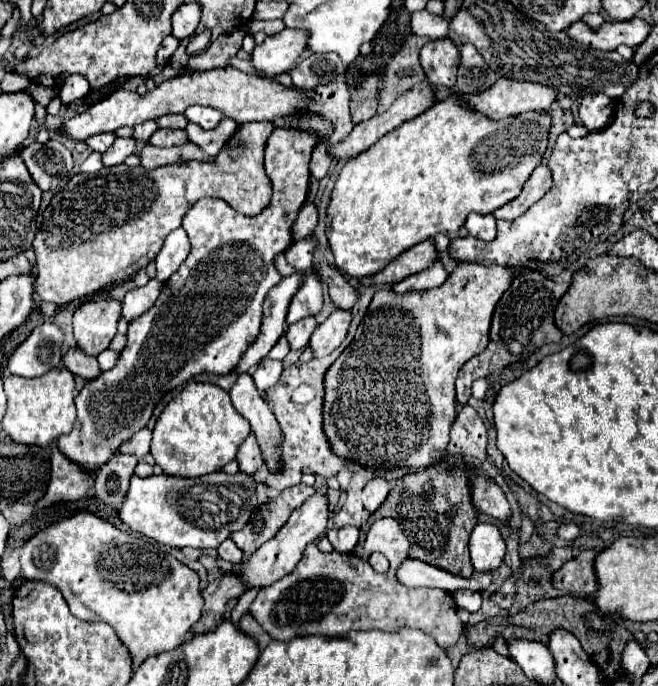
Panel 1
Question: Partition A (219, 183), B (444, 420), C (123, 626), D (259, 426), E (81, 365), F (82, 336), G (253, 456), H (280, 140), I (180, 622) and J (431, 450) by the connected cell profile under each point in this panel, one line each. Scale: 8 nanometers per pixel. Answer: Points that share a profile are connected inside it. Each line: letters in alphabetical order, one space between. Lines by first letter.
A
B J
C I
D
E
F
G
H

